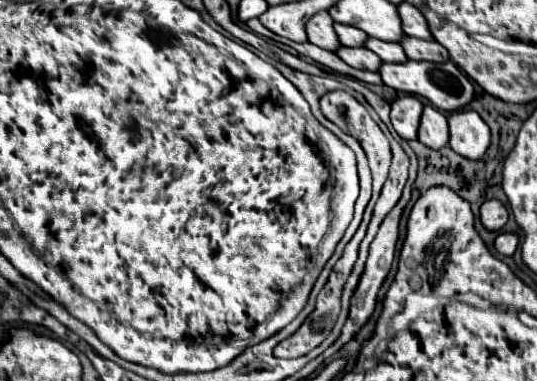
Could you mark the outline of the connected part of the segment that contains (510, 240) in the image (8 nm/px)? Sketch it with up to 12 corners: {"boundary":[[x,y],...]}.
{"boundary":[[501,232],[495,240],[495,250],[503,256],[513,256],[519,236]]}

